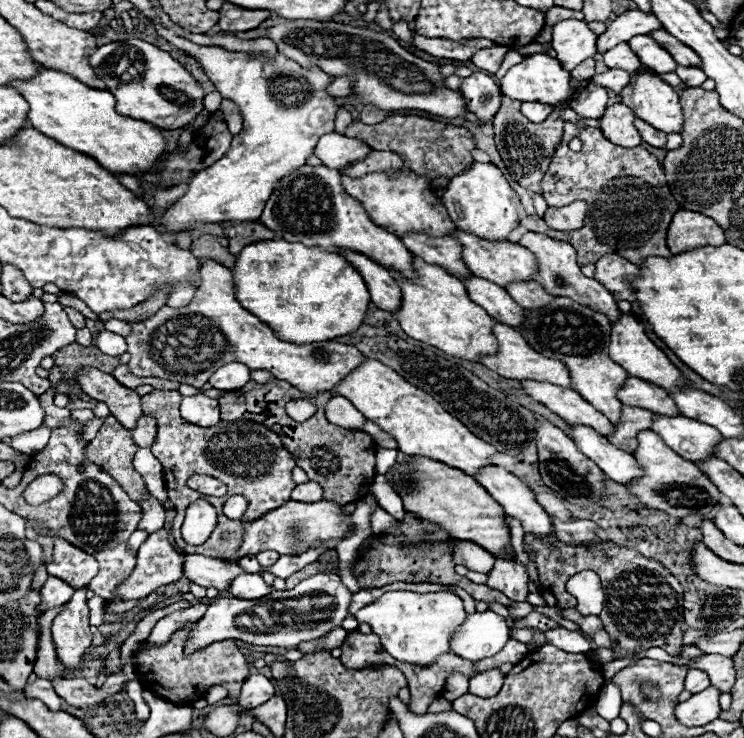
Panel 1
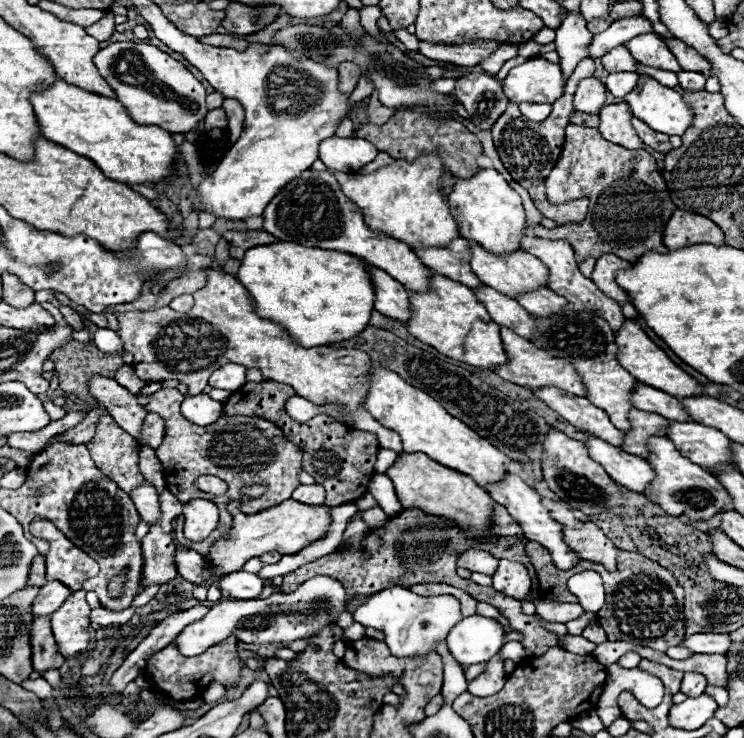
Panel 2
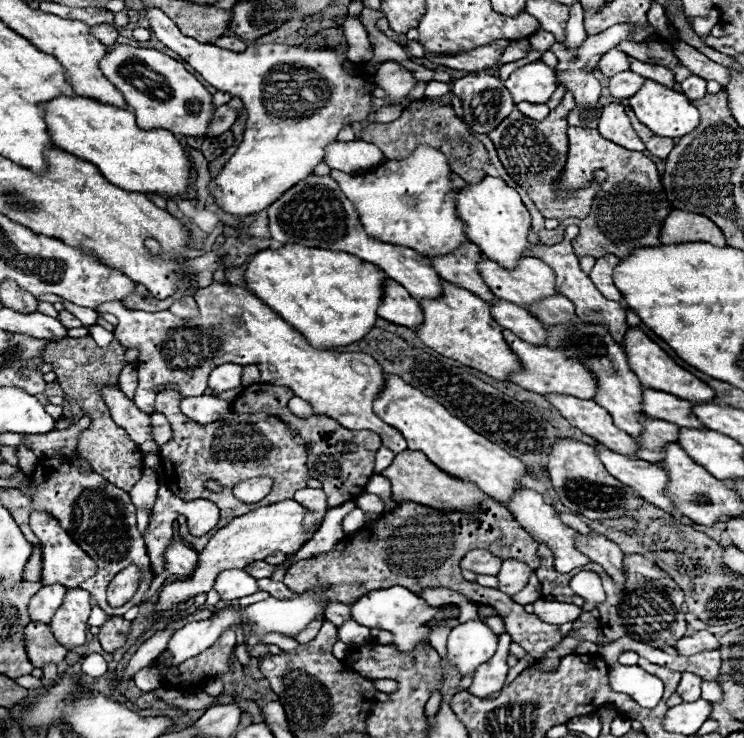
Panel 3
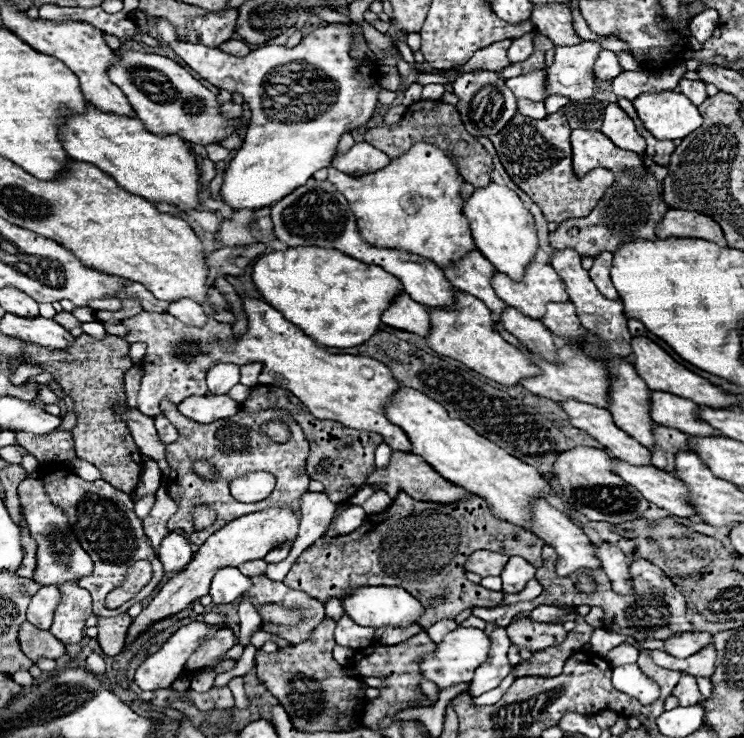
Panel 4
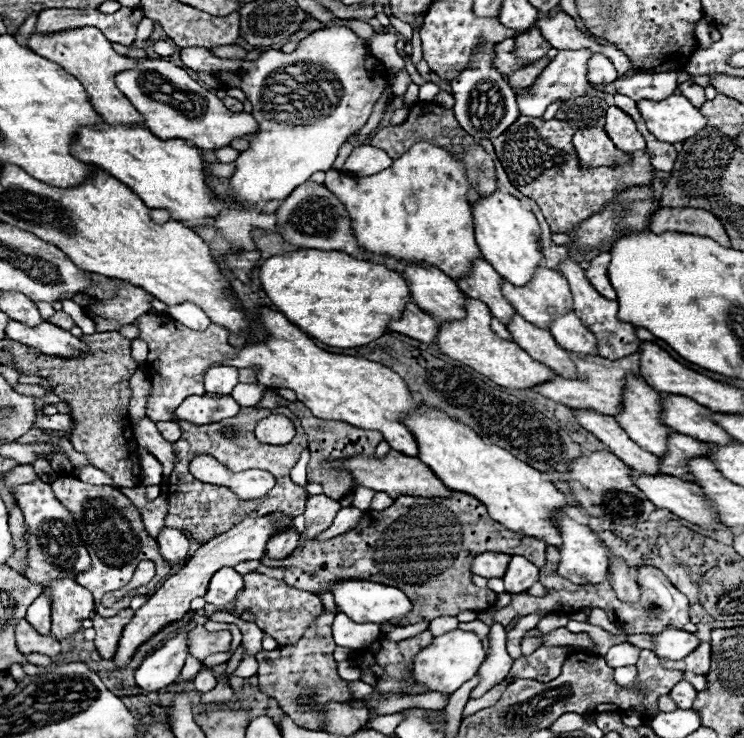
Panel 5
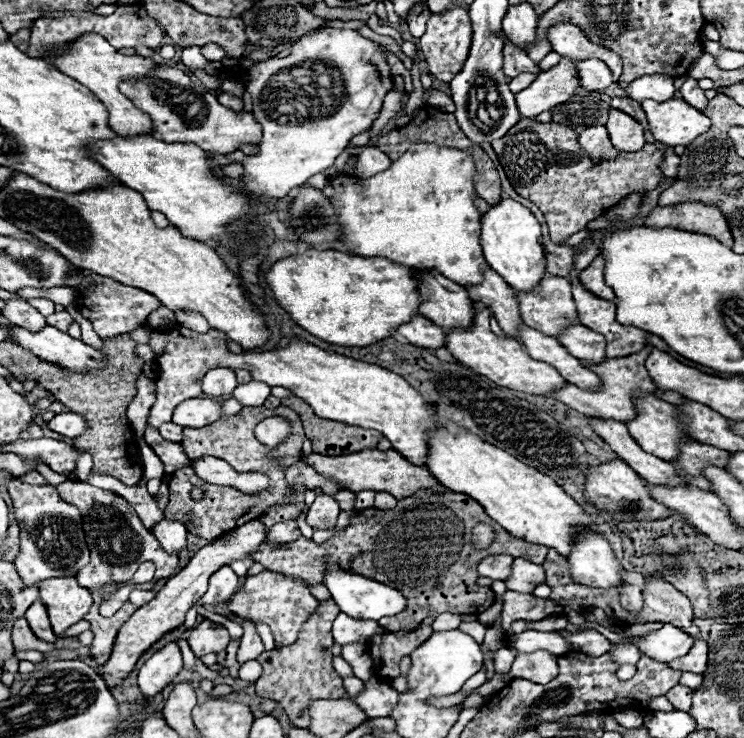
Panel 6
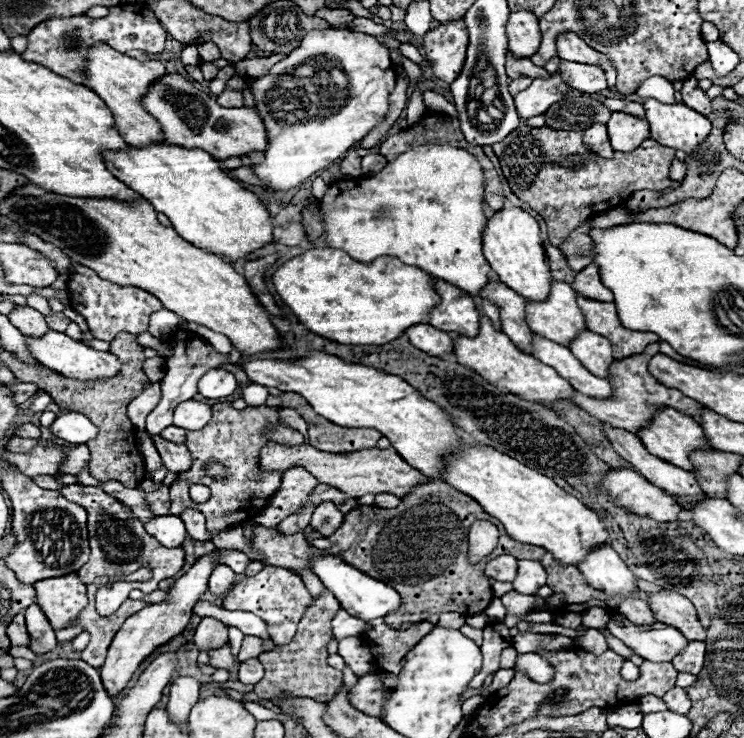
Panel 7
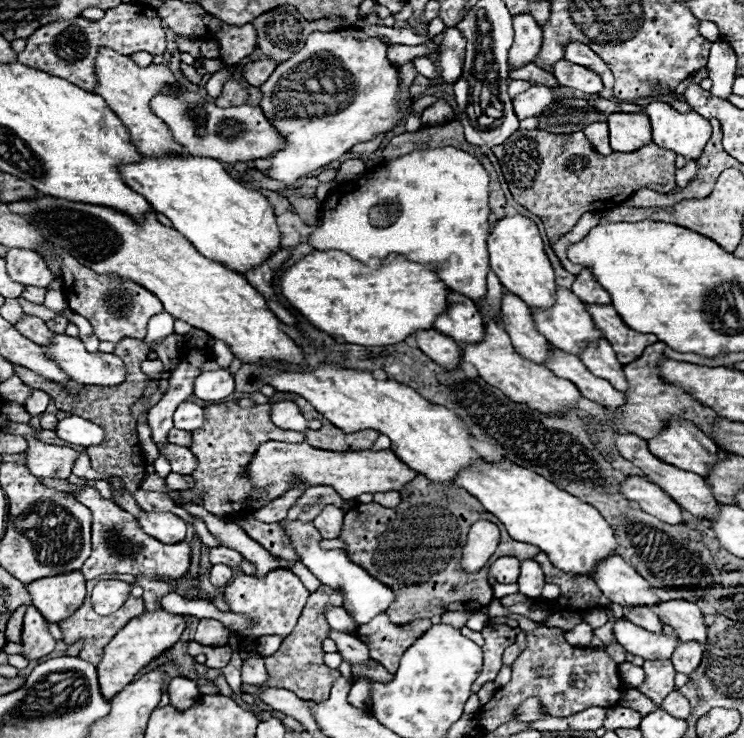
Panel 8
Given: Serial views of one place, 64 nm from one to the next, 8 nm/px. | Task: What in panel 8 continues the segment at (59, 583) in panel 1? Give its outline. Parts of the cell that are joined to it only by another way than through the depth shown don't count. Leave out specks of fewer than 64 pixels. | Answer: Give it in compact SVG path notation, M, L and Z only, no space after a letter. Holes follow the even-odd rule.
M28 606L24 616L24 632L22 632L24 658L28 660L42 658L50 654L54 646L56 646L56 640L48 632L48 622L42 618L42 614L34 606Z

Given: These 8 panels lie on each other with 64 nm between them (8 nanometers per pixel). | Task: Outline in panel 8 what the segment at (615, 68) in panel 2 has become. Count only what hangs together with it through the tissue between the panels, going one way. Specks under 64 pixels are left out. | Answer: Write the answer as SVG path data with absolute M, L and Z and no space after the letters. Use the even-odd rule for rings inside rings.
M558 60L554 64L554 76L562 86L580 90L584 94L598 94L604 88L602 78L596 72L568 60Z

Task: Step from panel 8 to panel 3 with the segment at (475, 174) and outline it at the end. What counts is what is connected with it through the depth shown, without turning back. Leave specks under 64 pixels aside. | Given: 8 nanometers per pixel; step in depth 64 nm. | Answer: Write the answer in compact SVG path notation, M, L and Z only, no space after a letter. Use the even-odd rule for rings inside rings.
M420 146L408 158L388 160L378 170L362 176L332 170L330 176L340 184L340 190L354 202L364 230L382 242L412 248L420 254L446 254L466 242L462 222L456 218L454 188L450 182L450 166L442 152Z

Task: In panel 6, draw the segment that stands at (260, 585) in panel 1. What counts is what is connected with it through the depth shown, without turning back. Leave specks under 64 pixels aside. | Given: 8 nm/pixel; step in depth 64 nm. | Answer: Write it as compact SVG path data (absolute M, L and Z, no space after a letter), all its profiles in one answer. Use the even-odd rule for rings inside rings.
M222 566L218 572L212 574L208 592L200 598L202 604L222 604L228 602L240 588L240 578L230 566Z

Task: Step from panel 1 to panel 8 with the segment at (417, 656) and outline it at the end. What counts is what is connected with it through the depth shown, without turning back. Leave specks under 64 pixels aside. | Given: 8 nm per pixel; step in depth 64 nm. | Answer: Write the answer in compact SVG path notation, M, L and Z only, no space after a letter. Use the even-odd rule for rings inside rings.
M282 520L280 526L282 526L282 530L292 538L292 546L294 546L296 552L300 554L302 564L304 564L322 584L334 588L336 592L340 592L340 594L344 596L344 604L342 604L342 606L346 608L346 612L348 612L350 616L354 616L354 620L356 620L358 624L370 622L374 616L386 612L388 606L394 602L394 592L392 592L386 584L374 580L366 570L362 570L362 568L358 568L354 562L350 562L350 560L346 558L346 552L344 552L344 550L338 550L338 548L336 548L336 550L322 550L322 548L320 548L322 536L320 536L320 532L312 526L312 522L308 522L308 524L302 524L302 522L290 522L290 524L286 524L286 522Z

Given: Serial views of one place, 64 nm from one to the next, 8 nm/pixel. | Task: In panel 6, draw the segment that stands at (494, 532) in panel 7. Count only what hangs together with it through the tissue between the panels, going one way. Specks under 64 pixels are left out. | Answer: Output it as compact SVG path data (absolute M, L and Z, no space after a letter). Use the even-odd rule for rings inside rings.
M478 524L476 528L474 528L474 544L478 546L478 548L486 548L490 542L492 542L492 538L494 538L494 532L492 532L492 528L490 526L486 526L486 524Z

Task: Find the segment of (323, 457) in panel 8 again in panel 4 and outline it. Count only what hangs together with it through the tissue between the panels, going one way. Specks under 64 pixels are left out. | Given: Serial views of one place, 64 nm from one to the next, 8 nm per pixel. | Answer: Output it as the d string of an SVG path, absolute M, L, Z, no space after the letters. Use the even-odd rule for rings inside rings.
M392 452L388 468L374 468L374 472L368 476L366 484L378 484L382 490L388 488L388 496L392 500L400 494L400 490L404 490L414 500L440 502L440 504L452 504L452 502L474 496L468 490L464 490L462 486L456 486L456 484L444 480L434 468L430 468L430 464L426 464L426 460L422 460L422 456L412 454L412 452Z

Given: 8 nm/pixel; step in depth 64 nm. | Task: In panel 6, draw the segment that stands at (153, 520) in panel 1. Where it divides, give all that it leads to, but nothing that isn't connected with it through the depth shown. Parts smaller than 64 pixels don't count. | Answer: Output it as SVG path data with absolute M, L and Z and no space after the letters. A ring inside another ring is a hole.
M140 442L140 454L142 454L142 464L144 464L144 482L148 482L152 478L162 478L164 466L146 442Z

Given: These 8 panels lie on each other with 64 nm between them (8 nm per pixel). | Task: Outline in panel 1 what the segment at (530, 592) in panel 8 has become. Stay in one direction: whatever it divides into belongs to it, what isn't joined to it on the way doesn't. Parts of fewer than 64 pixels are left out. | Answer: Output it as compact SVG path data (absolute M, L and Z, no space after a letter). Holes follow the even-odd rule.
M498 558L494 568L488 572L486 586L492 590L504 592L510 600L522 602L528 596L528 574L526 568L518 562Z

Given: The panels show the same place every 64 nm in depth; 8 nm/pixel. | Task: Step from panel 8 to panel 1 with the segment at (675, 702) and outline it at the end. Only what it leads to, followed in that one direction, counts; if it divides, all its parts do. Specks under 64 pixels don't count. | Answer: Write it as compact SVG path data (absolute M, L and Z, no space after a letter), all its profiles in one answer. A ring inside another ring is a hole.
M692 668L692 670L688 670L688 676L686 676L686 684L684 684L684 688L688 690L688 692L702 692L702 688L708 688L710 686L710 678L708 678L708 674L704 672L704 670L698 670L698 668Z

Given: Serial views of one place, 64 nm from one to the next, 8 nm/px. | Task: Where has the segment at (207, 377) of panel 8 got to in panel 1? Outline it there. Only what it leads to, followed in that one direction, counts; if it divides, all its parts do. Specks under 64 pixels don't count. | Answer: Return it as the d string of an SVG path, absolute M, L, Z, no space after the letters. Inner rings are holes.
M230 362L230 364L222 366L222 368L218 368L210 376L212 388L218 388L218 390L242 388L246 382L250 382L250 370L248 370L248 366L244 366L240 362Z

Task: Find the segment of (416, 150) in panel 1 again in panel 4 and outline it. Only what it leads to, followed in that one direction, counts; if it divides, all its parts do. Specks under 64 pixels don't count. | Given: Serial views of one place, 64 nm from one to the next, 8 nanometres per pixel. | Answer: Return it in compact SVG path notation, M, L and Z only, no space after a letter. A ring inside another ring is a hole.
M420 100L408 106L404 118L396 124L382 124L366 130L364 140L382 148L390 158L400 158L406 154L414 144L428 142L432 146L438 146L440 150L448 152L452 162L456 164L460 176L470 182L474 188L482 188L482 184L490 184L490 172L492 172L492 156L484 150L484 146L466 132L460 114L452 104L440 102L440 100Z

